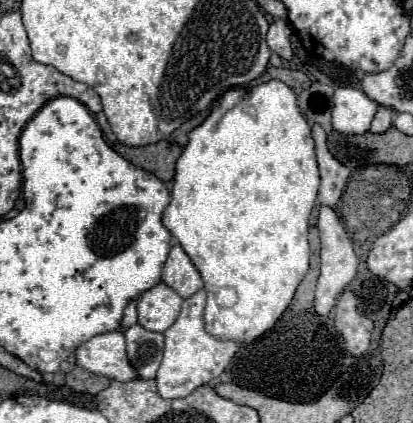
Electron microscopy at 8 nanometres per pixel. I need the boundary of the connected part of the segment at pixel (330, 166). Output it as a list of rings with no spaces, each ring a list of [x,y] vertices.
[[[312,123],[312,137],[316,139],[316,157],[320,169],[318,201],[334,207],[344,193],[346,181],[350,177],[350,169],[332,157],[332,153],[326,147],[326,131],[318,123]]]

